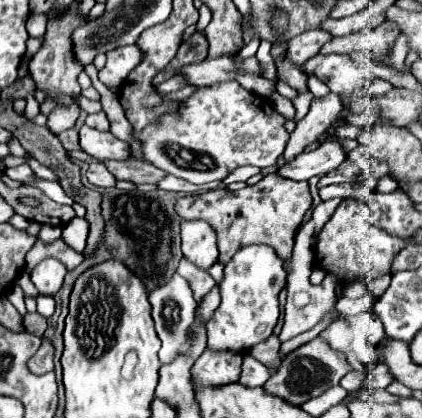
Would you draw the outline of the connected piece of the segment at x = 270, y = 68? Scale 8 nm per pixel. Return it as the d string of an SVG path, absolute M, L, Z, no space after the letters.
M262 40L256 53L256 57L262 67L261 76L265 79L275 81L278 80L278 78L276 75L276 66L270 54L271 48L272 45L270 42Z

